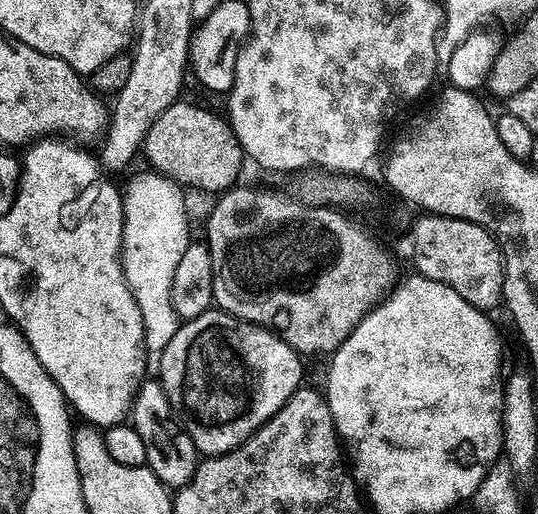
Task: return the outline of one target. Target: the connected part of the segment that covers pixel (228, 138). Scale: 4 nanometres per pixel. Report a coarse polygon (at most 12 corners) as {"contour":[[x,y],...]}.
{"contour":[[185,100],[142,142],[151,171],[211,196],[244,163],[229,121]]}

